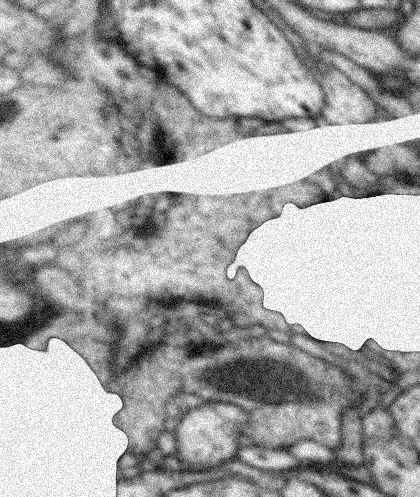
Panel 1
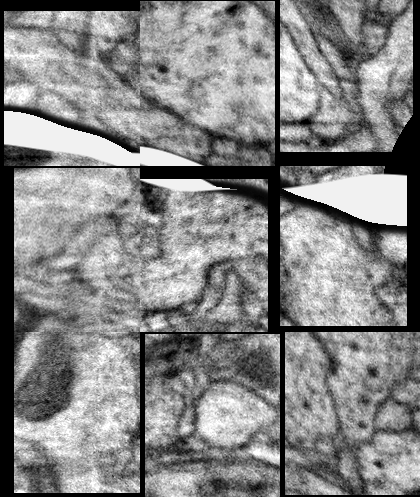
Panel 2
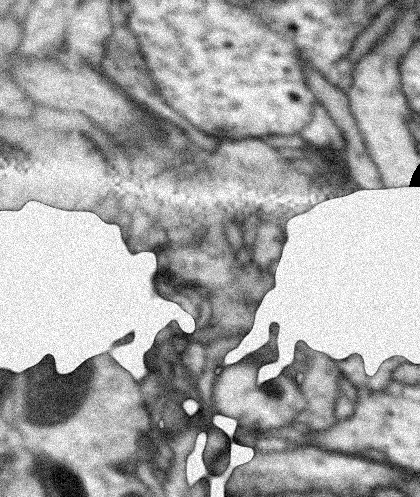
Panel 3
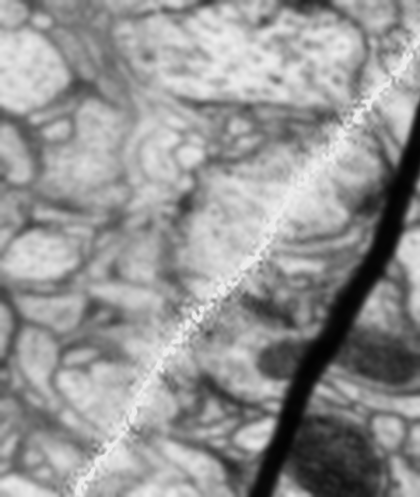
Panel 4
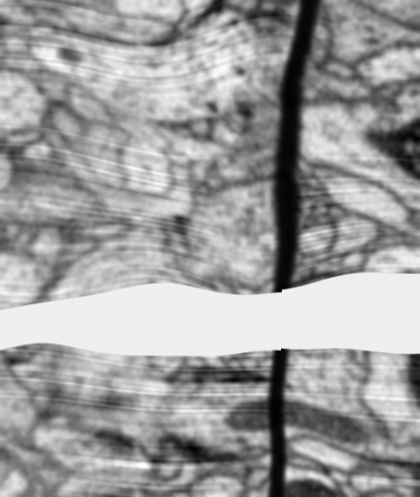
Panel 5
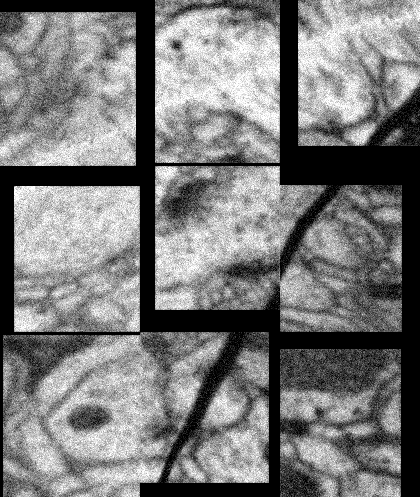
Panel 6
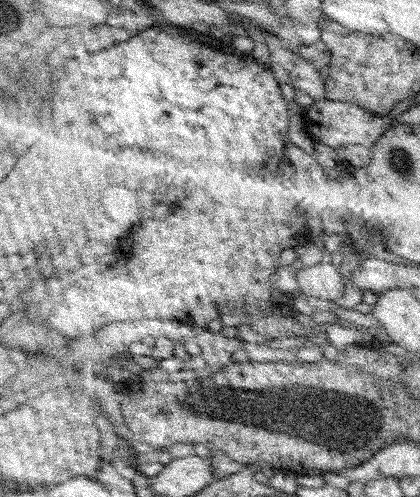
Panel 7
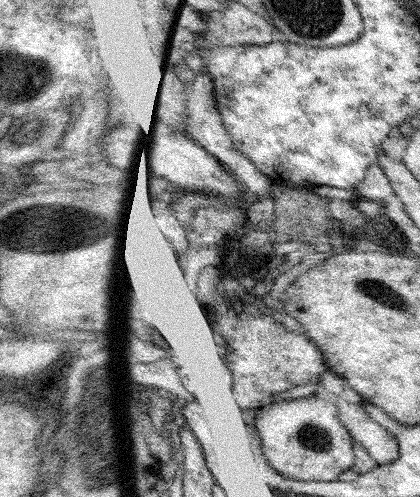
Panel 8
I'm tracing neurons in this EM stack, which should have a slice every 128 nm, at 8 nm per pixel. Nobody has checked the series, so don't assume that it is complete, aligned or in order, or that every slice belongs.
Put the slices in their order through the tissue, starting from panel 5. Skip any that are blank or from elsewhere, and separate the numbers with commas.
5, 4, 7, 6, 1, 2, 3, 8

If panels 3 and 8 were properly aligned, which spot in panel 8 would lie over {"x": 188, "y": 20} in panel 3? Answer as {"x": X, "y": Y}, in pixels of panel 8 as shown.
{"x": 260, "y": 71}

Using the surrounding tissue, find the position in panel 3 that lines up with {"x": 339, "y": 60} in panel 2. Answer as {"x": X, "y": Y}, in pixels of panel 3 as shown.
{"x": 333, "y": 60}

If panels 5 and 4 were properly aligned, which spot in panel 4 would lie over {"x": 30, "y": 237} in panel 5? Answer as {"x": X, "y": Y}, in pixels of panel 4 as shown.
{"x": 68, "y": 218}

